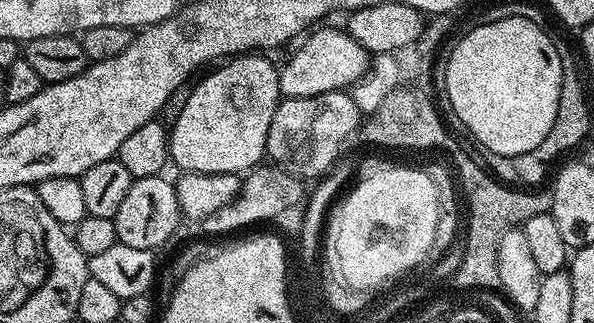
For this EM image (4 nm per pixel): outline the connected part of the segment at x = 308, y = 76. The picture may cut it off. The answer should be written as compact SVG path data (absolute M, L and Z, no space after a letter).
M314 29L304 39L306 42L286 60L285 67L280 67L281 93L285 98L306 98L325 94L328 90L352 88L358 78L369 69L369 51L364 50L344 29L316 30Z

